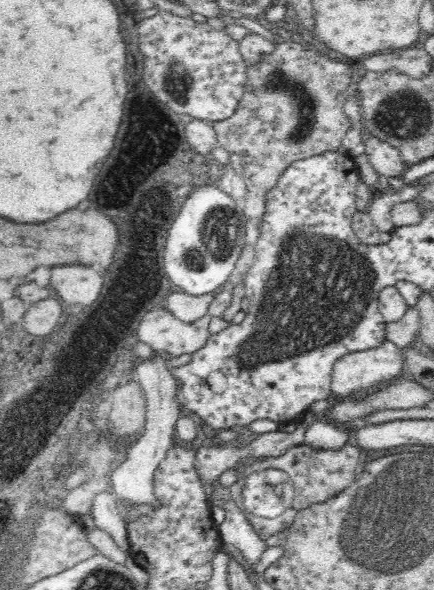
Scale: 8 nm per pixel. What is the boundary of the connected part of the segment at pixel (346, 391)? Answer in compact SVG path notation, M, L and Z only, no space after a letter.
M387 339L373 348L346 353L333 364L331 378L332 402L341 402L350 398L373 394L375 391L389 386L391 381L400 378L403 367L402 351Z

